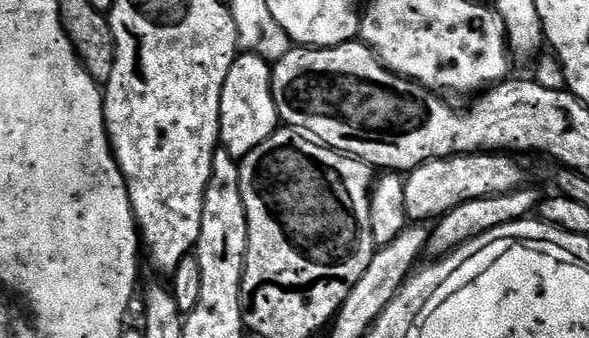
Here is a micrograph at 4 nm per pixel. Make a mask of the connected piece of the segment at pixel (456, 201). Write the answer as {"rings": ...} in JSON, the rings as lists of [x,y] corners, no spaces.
{"rings":[[[479,152],[456,154],[449,158],[431,158],[428,162],[422,162],[404,178],[407,219],[414,224],[426,224],[443,218],[460,204],[468,204],[468,200],[516,192],[521,186],[527,185],[528,178],[525,168],[514,158],[517,157],[506,152]]]}

